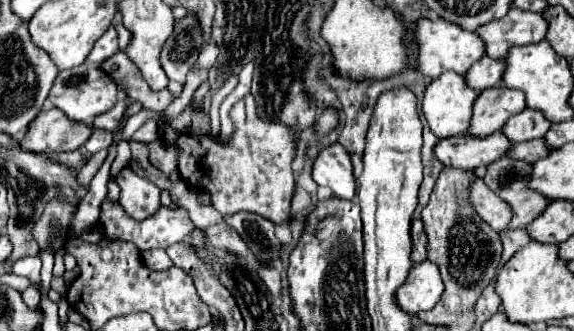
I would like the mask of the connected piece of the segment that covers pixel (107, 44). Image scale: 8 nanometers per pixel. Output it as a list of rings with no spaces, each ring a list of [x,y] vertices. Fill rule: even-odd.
[[[111,26],[111,28],[95,42],[95,46],[93,46],[93,50],[89,52],[87,60],[93,62],[93,64],[97,64],[97,66],[101,66],[103,60],[111,58],[117,50],[119,50],[119,48],[117,48],[117,32],[115,32],[115,28]]]

